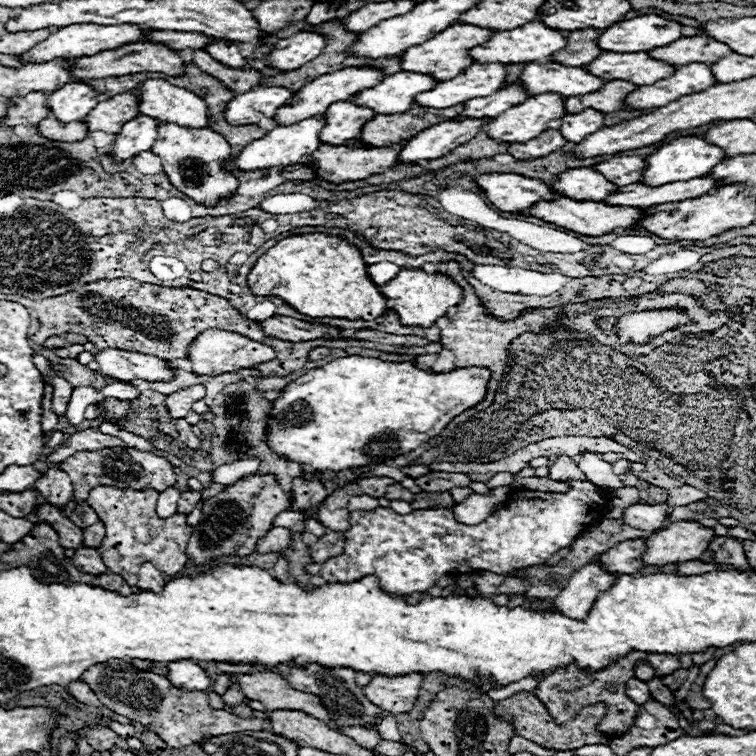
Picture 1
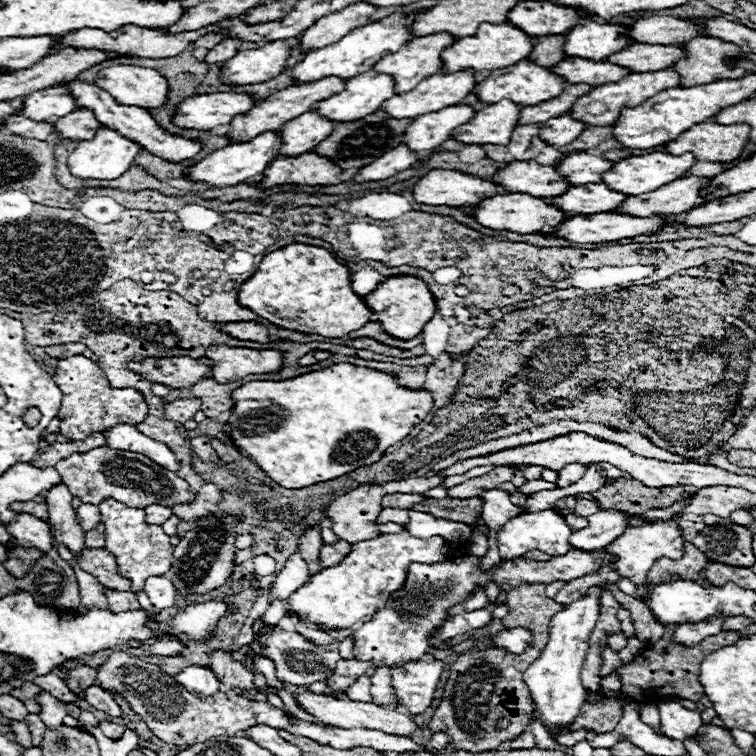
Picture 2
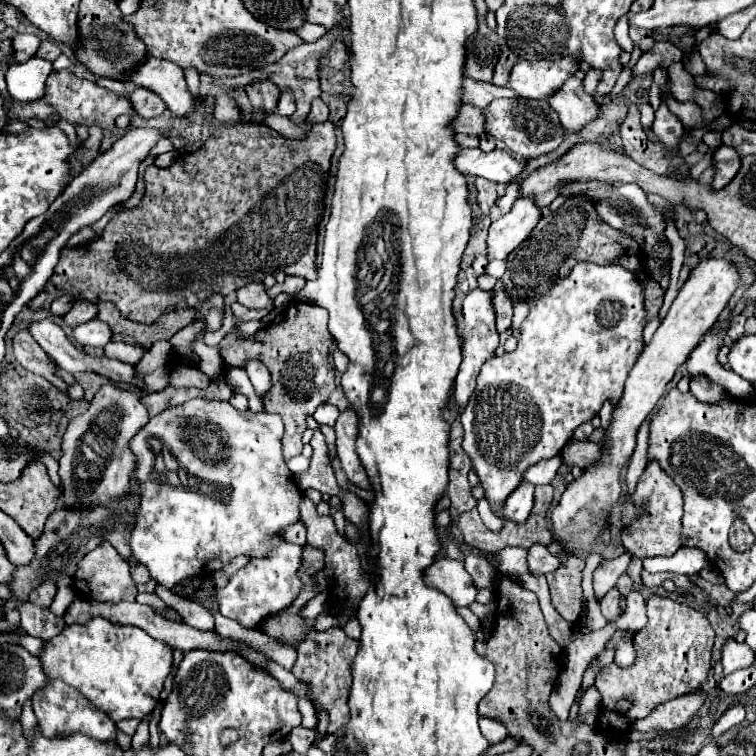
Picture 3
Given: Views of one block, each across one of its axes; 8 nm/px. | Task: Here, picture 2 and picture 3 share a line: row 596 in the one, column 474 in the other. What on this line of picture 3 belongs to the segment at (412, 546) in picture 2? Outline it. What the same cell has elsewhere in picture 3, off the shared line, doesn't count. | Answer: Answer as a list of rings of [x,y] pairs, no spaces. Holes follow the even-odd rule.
[[[476,288],[472,290],[464,300],[464,332],[462,332],[462,348],[464,348],[464,360],[460,364],[460,372],[456,376],[454,392],[452,396],[460,406],[466,406],[474,388],[476,388],[476,376],[480,374],[482,364],[494,354],[494,348],[498,346],[498,332],[494,322],[494,306],[492,306],[492,292]]]

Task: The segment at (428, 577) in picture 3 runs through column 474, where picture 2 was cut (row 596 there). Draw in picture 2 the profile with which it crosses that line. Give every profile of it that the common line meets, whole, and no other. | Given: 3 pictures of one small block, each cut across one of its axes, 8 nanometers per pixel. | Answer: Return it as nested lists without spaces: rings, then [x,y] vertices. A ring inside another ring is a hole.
[[[590,588],[588,596],[568,604],[560,614],[556,614],[550,622],[550,640],[542,654],[528,666],[526,670],[526,686],[532,694],[532,700],[536,704],[532,716],[538,718],[538,722],[546,728],[550,738],[556,738],[562,734],[562,728],[574,722],[574,718],[580,714],[582,704],[586,702],[588,690],[582,686],[582,664],[588,652],[588,638],[598,622],[598,596],[600,588]]]

